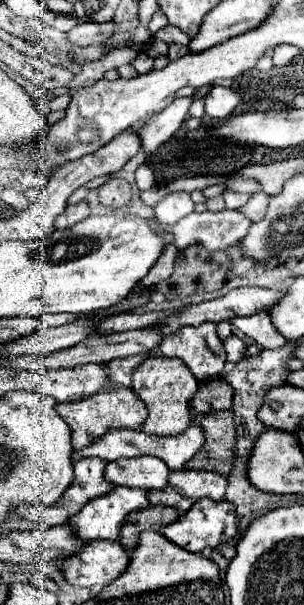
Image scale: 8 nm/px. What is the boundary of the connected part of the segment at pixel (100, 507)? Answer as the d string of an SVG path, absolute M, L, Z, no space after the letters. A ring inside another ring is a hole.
M116 487L114 493L90 501L90 505L82 509L82 513L74 515L74 521L70 525L86 541L118 541L126 517L146 507L150 507L146 489Z

